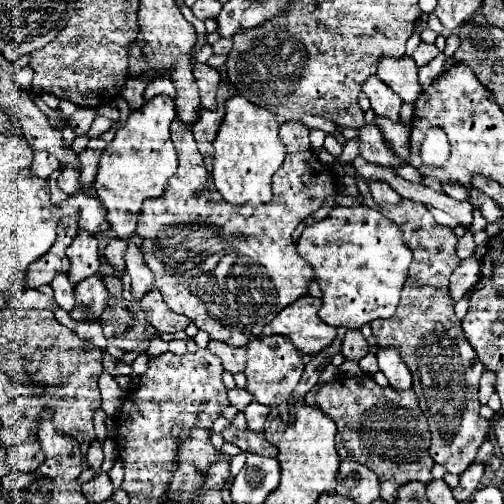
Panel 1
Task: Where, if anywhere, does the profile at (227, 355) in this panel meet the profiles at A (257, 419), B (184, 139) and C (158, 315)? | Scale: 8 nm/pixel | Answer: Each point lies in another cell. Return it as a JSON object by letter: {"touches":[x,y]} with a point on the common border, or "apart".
{"A":"apart","B":{"touches":[227,343]},"C":"apart"}

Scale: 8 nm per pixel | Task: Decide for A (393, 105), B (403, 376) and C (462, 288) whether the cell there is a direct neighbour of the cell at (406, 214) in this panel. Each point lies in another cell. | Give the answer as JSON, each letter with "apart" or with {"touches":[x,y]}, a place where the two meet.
{"A":"apart","B":{"touches":[403,362]},"C":{"touches":[450,282]}}

